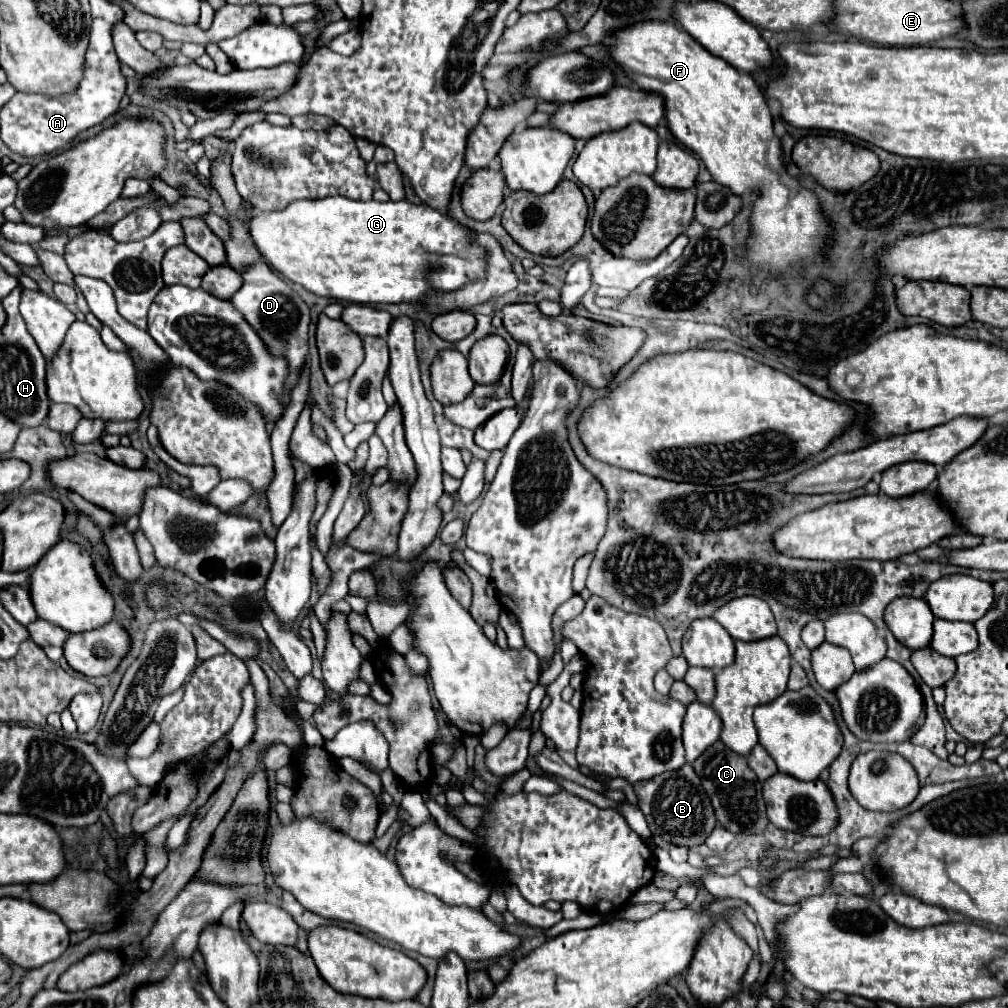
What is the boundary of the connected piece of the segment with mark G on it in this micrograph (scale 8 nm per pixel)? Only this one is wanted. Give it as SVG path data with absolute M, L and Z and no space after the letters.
M328 196L322 200L298 200L292 202L292 206L286 206L284 210L278 212L258 212L250 218L250 234L262 254L262 258L268 262L268 266L272 266L276 272L280 272L284 278L304 286L308 292L316 294L316 296L326 296L326 298L334 298L334 300L346 300L346 302L356 302L356 304L400 304L400 302L418 302L424 298L426 292L430 290L440 290L440 292L450 292L450 290L458 290L464 284L472 282L474 278L478 278L480 274L484 274L484 250L478 248L476 244L470 246L470 234L468 228L460 226L454 218L440 214L438 210L426 206L426 204L412 204L406 200L400 202L360 202L360 200L350 200L344 196Z

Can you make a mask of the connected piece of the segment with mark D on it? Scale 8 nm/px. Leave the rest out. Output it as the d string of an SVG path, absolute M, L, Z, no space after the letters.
M258 262L242 270L244 284L230 300L234 308L246 318L246 322L256 330L256 334L266 342L270 354L278 358L286 358L290 366L290 374L286 380L286 390L292 390L298 384L300 370L306 364L308 358L308 324L310 324L310 310L306 302L292 290L292 286L286 280L280 280L278 274L274 274L266 262Z

